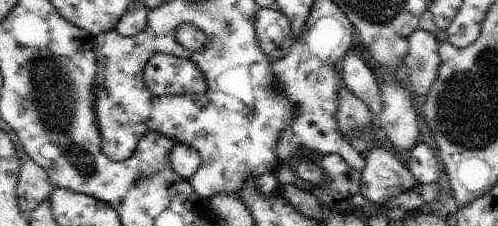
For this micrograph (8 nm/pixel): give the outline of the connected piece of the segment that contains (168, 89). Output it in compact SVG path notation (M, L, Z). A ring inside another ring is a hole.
M153 52L142 76L149 91L157 96L193 96L207 91L201 69L193 61L179 59L175 55Z

